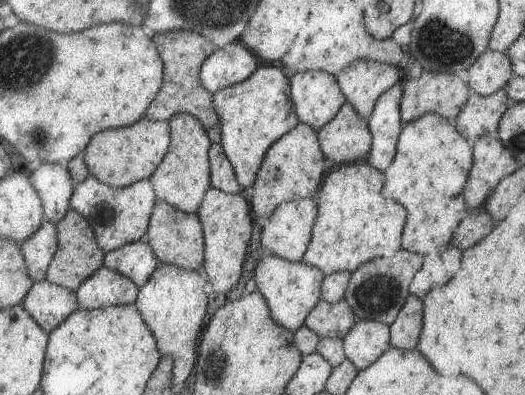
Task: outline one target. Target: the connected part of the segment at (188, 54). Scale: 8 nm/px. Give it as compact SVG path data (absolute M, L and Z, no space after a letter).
M171 30L155 34L154 43L157 45L158 54L162 58L162 87L155 94L145 117L150 120L165 120L178 113L195 116L206 130L211 143L220 143L219 118L212 104L212 93L202 86L199 72L202 63L217 47L201 34L187 30Z

